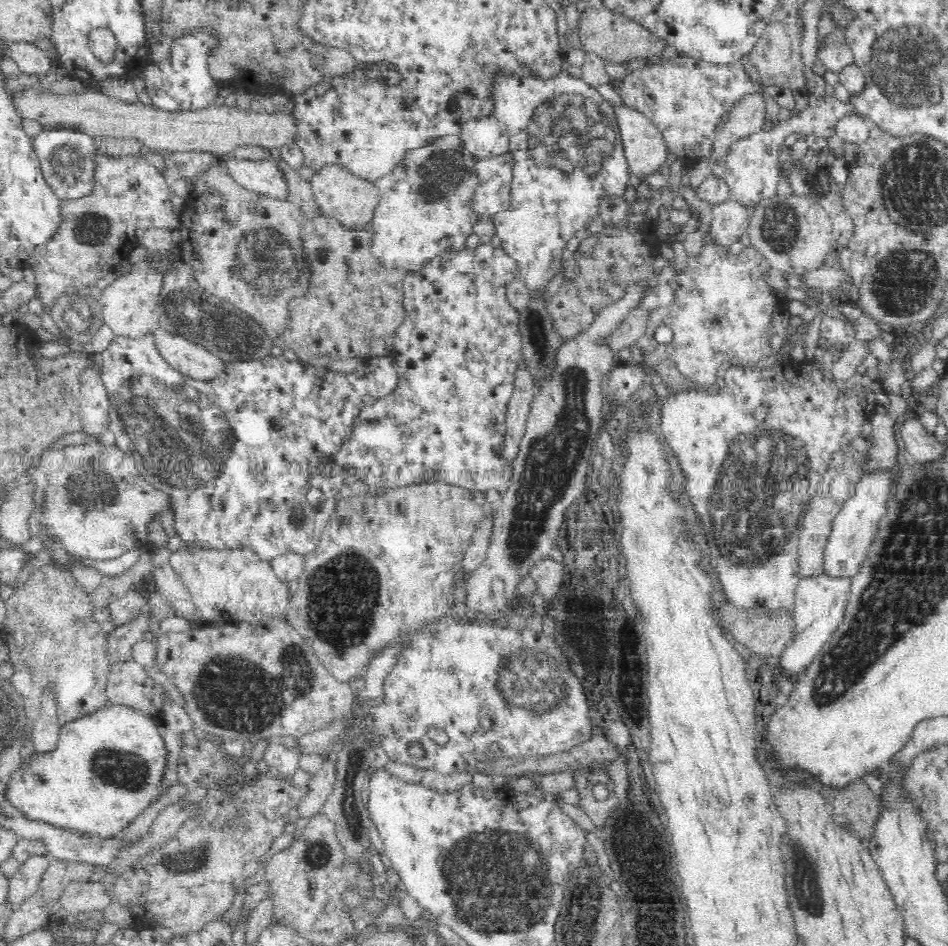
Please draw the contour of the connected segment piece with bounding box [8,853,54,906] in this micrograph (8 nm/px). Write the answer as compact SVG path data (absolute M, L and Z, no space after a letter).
M53 853L33 854L19 864L18 870L9 879L9 898L14 906L24 902L39 888L46 868L54 861Z

